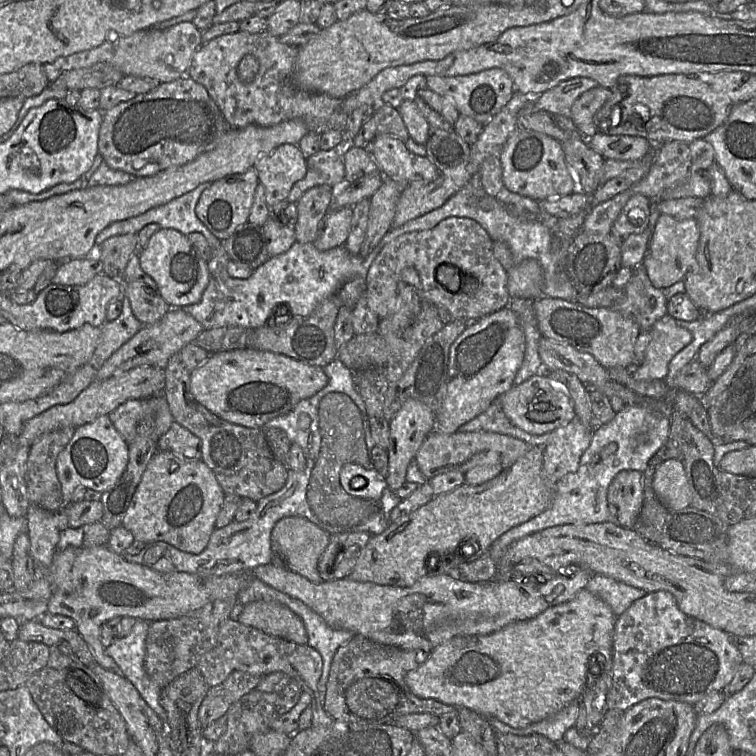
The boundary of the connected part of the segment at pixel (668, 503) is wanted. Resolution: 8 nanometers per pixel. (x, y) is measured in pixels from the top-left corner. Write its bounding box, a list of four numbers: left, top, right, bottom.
[652,459,691,512]

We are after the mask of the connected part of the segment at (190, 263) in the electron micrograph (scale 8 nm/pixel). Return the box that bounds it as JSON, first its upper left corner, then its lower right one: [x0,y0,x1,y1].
[138,228,209,308]

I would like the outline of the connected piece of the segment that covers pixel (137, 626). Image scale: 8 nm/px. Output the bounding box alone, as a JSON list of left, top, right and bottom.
[105,619,167,723]

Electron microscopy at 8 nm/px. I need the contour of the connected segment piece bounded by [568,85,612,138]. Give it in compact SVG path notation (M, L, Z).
M599 85L581 94L573 103L568 115L584 138L590 138L597 132L594 116L611 96L609 88Z

